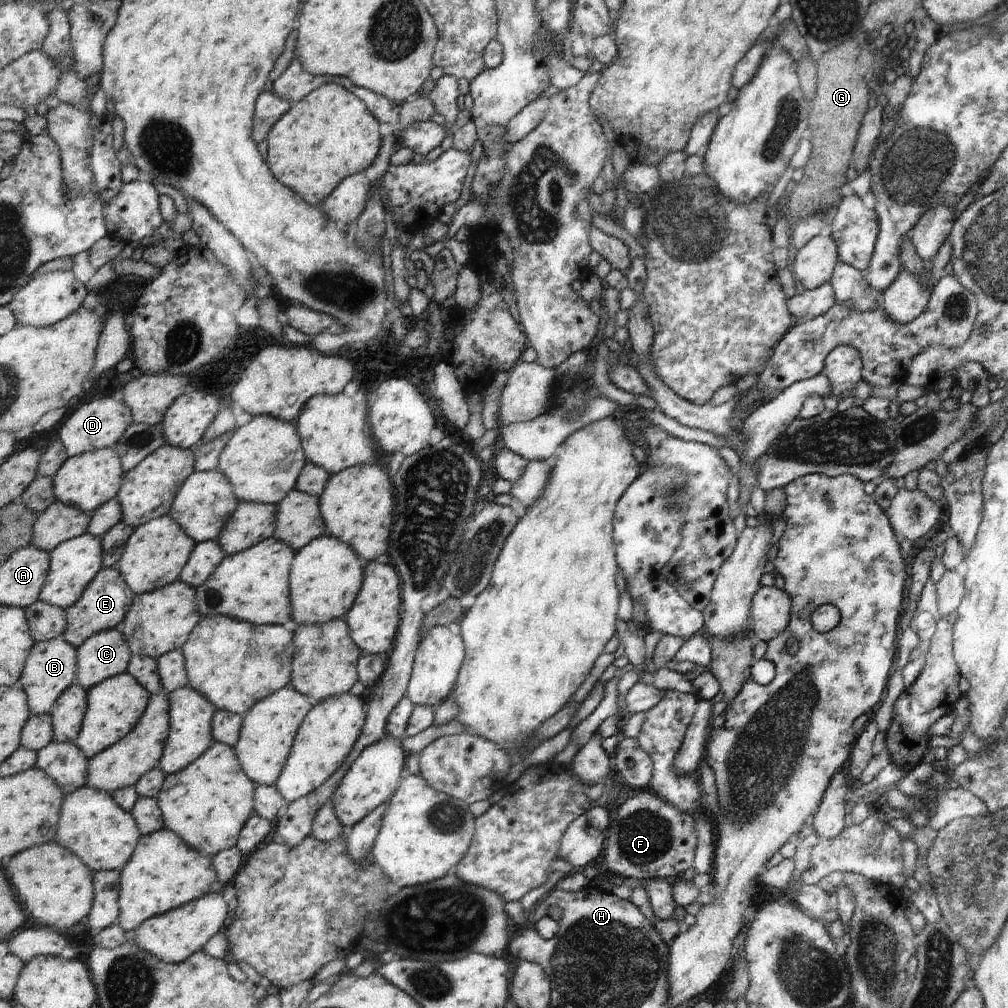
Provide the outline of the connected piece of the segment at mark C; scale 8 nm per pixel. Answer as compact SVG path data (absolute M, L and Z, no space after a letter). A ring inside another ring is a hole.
M120 628L99 632L78 648L77 683L90 690L104 680L126 673L133 657Z

